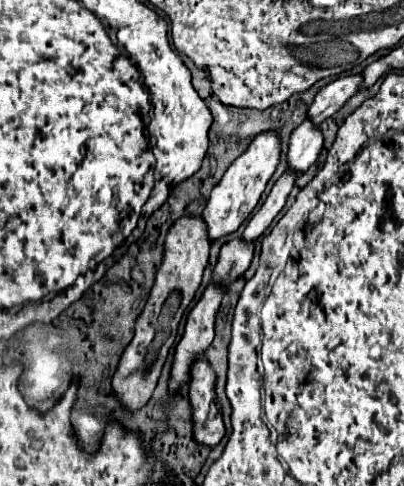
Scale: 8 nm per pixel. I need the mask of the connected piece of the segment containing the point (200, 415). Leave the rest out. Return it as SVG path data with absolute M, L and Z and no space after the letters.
M206 359L194 365L188 399L192 407L192 439L206 447L218 445L224 437L224 423L214 397L214 371Z

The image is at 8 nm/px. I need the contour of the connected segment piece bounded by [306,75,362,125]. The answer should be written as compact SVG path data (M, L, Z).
M348 75L322 87L314 97L312 105L308 107L306 119L310 119L314 125L320 125L324 119L332 117L358 91L362 83L360 79L362 79L360 75Z

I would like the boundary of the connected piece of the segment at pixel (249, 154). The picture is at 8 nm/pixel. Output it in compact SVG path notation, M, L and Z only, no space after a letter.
M268 131L268 133L254 137L250 147L228 167L228 171L224 173L224 177L220 179L220 183L212 189L212 193L208 197L208 203L202 211L202 221L208 227L208 241L216 241L224 235L234 233L248 219L248 215L254 211L254 207L258 205L258 201L266 189L268 179L276 171L278 161L280 161L278 133Z

